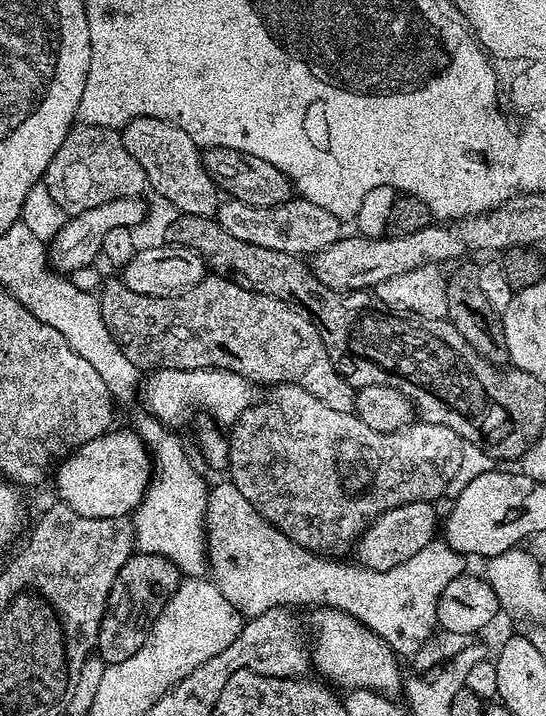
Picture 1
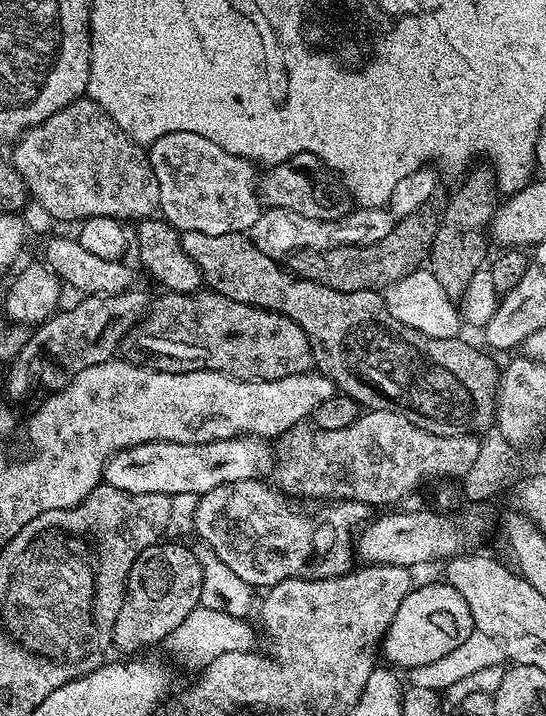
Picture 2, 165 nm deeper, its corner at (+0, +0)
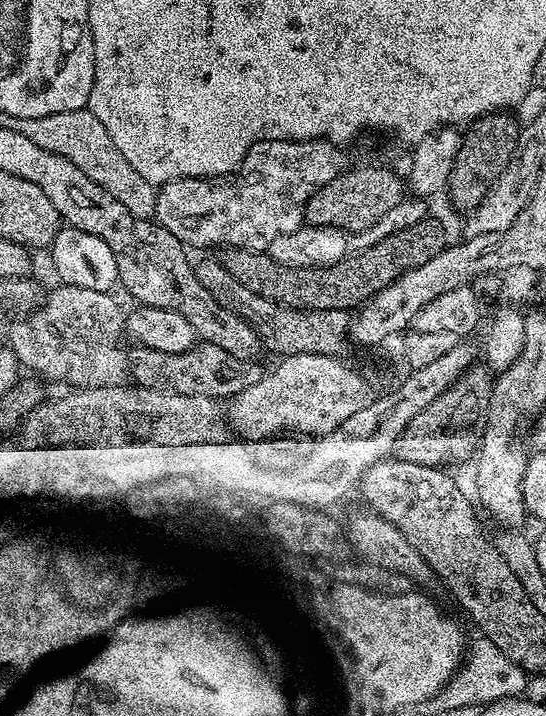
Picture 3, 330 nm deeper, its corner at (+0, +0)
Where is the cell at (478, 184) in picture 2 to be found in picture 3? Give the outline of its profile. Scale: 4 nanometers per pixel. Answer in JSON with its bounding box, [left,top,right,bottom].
[446,110,521,206]

